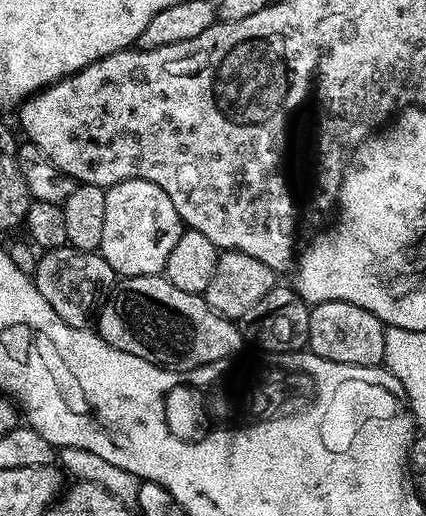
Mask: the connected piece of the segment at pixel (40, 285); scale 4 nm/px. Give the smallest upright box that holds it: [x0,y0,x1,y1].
[34,245,118,330]

